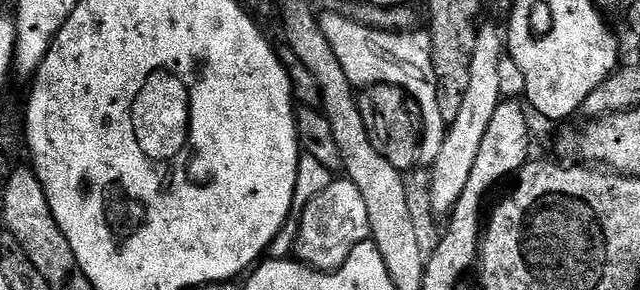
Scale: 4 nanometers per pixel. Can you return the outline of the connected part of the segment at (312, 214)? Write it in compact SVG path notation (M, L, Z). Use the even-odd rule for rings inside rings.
M347 178L336 179L329 182L298 216L295 259L315 268L317 272L336 271L346 262L354 246L358 246L370 236L370 218L366 214L366 202L362 199L358 186L354 186L354 182Z

